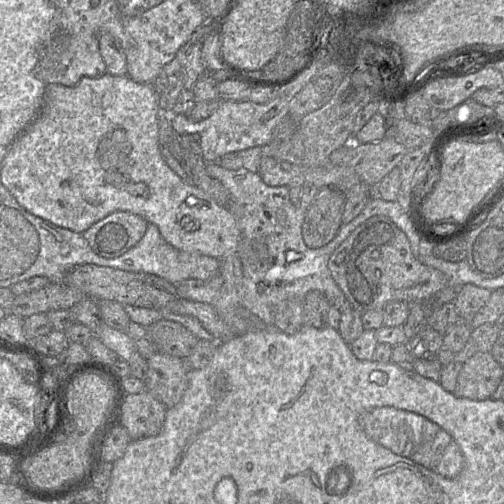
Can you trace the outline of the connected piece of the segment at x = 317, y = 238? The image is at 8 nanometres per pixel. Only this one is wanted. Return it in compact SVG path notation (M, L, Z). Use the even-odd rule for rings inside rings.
M322 187L306 211L302 224L302 237L311 248L321 248L329 244L338 234L342 225L342 215L346 196L333 187Z

